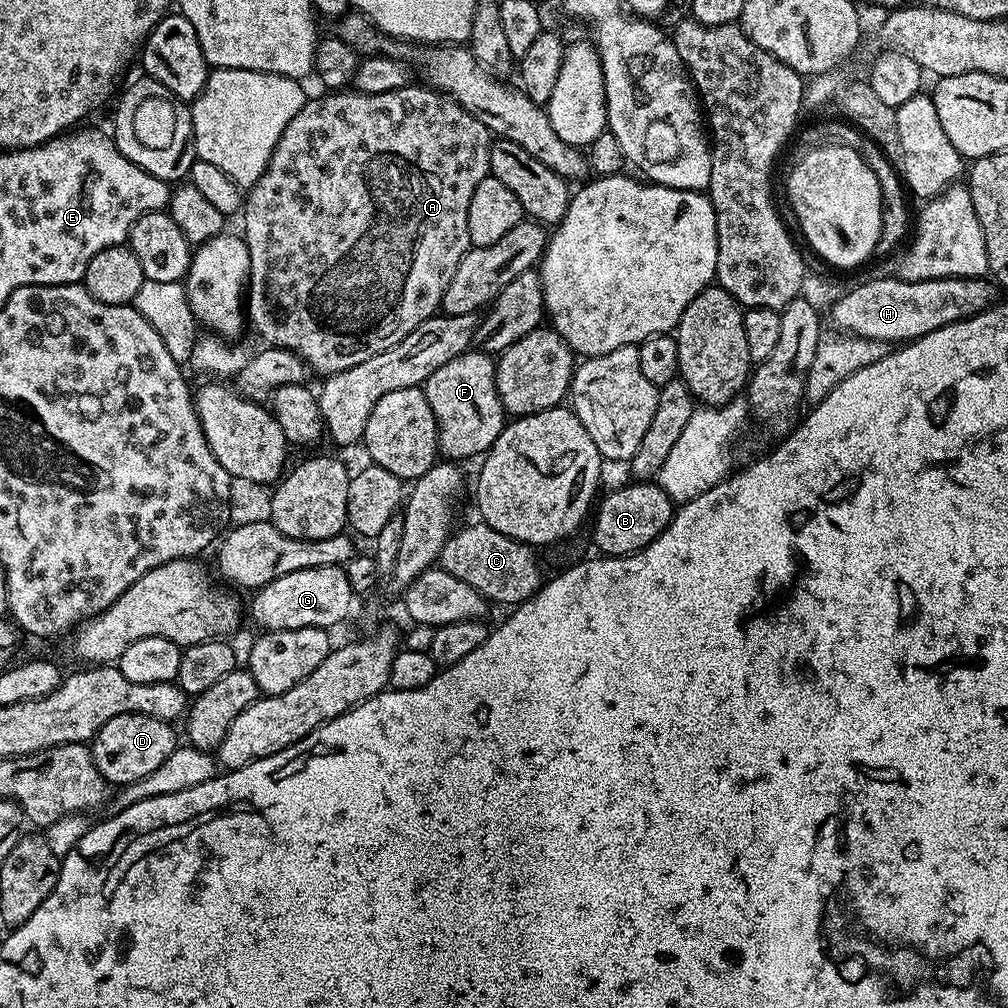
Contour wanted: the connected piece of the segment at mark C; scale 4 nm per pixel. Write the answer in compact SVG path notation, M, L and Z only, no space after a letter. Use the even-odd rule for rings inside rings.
M483 522L475 523L466 525L461 532L453 531L448 537L440 551L439 567L478 590L485 601L515 606L529 600L542 583L533 545L510 538Z

